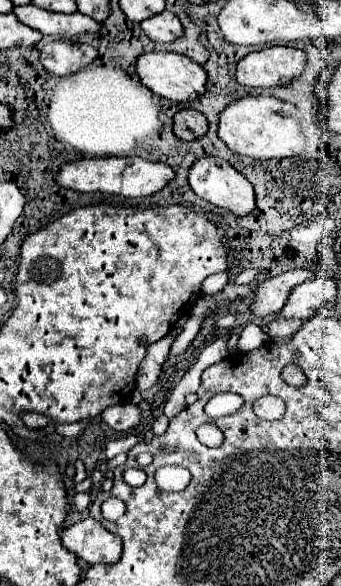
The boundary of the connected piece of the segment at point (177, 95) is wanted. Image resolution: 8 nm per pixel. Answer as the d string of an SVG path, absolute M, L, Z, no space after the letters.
M170 51L142 53L136 61L136 73L138 73L140 81L146 87L150 87L156 95L166 97L176 103L192 103L196 97L200 97L204 93L204 85L206 85L206 71L198 63L194 63L188 57L182 57L178 53L170 53Z

